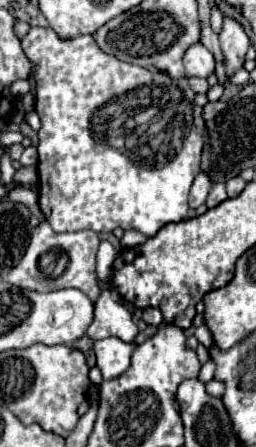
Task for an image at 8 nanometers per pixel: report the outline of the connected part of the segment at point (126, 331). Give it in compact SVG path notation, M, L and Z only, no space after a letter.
M98 279L98 285L100 285L100 297L96 301L94 321L88 327L88 337L94 341L106 337L118 337L124 343L132 343L139 330L132 321L130 311L118 301L118 297L104 281Z

